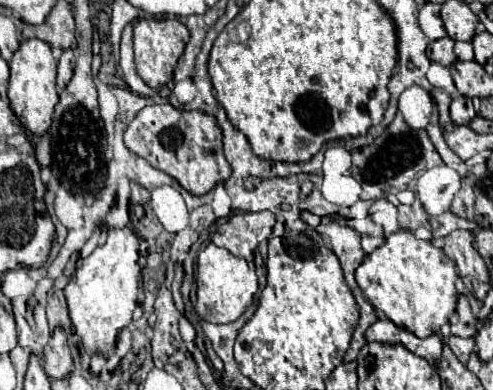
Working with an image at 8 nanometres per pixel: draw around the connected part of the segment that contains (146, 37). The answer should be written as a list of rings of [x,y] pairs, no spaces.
[[[147,17],[135,23],[133,30],[134,62],[137,65],[137,73],[151,89],[159,89],[161,85],[171,81],[173,69],[185,49],[187,37],[189,37],[187,27],[177,19]]]

